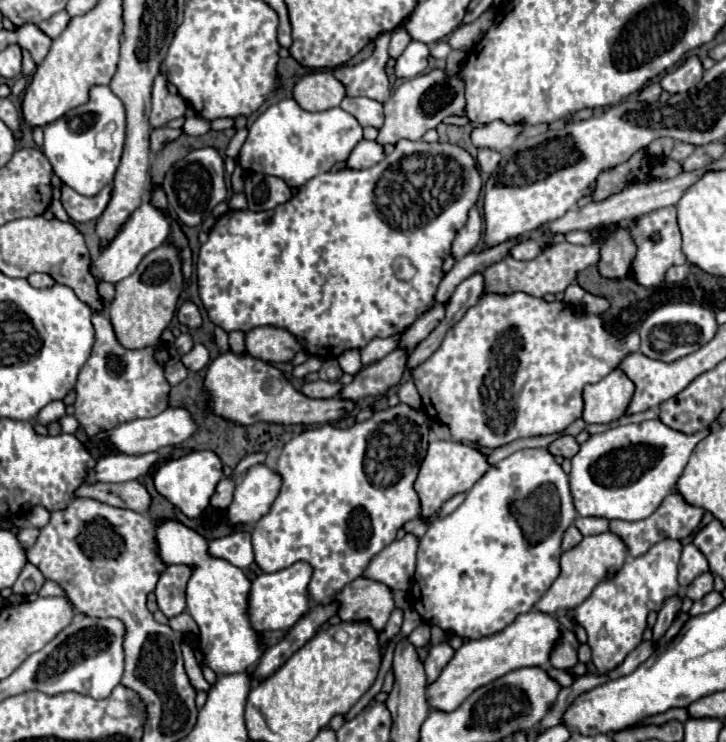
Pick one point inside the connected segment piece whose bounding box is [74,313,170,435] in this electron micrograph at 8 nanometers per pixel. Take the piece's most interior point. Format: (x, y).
(116, 384)

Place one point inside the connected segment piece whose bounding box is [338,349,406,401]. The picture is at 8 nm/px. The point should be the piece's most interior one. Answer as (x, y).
(375, 379)

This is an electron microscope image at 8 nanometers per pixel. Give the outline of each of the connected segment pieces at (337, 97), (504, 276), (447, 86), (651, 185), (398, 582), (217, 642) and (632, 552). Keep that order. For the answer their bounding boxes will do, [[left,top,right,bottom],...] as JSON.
[[292,71,346,111],[484,241,600,297],[378,69,464,145],[542,169,706,233],[364,533,418,591],[154,519,264,675],[610,489,706,557]]

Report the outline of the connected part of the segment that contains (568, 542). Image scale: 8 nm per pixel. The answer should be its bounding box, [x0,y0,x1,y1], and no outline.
[562,525,582,551]

